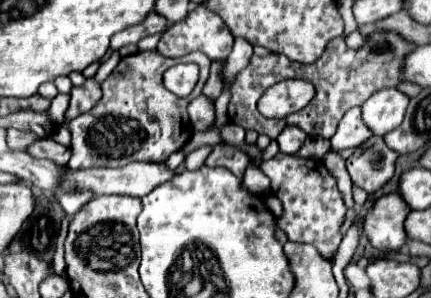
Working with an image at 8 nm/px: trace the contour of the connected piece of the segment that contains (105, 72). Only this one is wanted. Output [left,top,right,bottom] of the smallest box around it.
[94,51,121,84]

